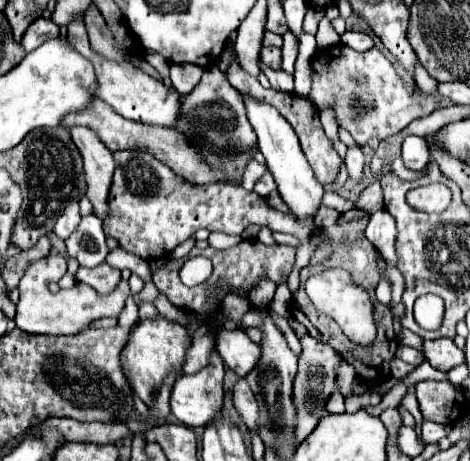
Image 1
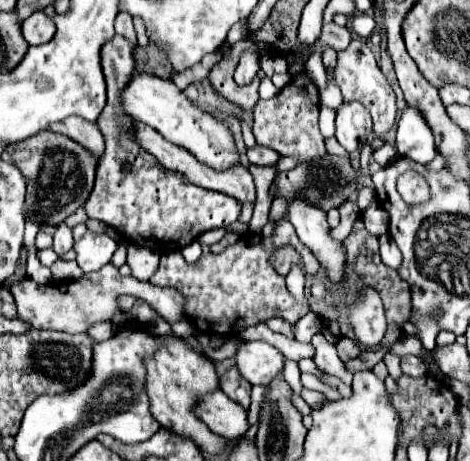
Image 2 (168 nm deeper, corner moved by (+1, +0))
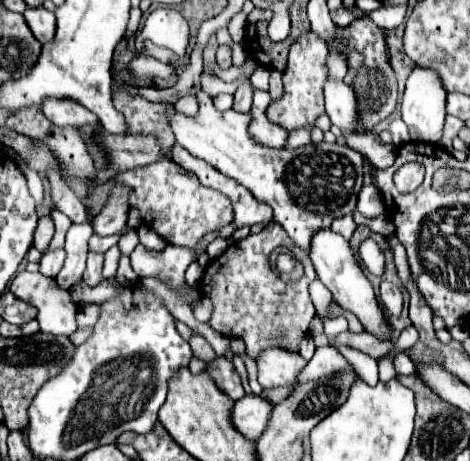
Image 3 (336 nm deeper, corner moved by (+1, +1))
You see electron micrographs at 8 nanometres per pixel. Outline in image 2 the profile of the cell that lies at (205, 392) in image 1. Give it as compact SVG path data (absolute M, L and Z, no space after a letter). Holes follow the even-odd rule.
M213 391L205 395L195 411L213 433L229 441L243 437L249 429L247 409L231 401L223 391Z

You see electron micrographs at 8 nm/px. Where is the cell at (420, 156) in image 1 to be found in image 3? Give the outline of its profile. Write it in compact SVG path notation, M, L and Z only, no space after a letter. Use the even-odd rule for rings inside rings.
M419 66L407 78L407 88L401 100L401 118L409 128L411 142L427 142L437 144L443 134L443 120L445 120L445 90L439 86L439 78L431 74L431 70L423 70Z

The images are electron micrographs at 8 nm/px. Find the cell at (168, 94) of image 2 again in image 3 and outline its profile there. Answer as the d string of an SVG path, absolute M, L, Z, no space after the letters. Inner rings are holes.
M199 92L197 116L185 116L171 104L167 106L167 122L175 134L177 144L187 148L195 158L209 162L221 174L249 188L255 198L261 198L261 202L267 202L273 208L273 218L305 250L309 250L311 234L315 230L327 228L335 218L353 212L357 194L363 186L363 156L347 144L321 142L307 144L293 152L285 148L267 150L251 142L247 134L247 122L251 118L249 114L239 114L235 110L221 112L213 106L213 100L205 92ZM293 160L295 180L291 172Z

